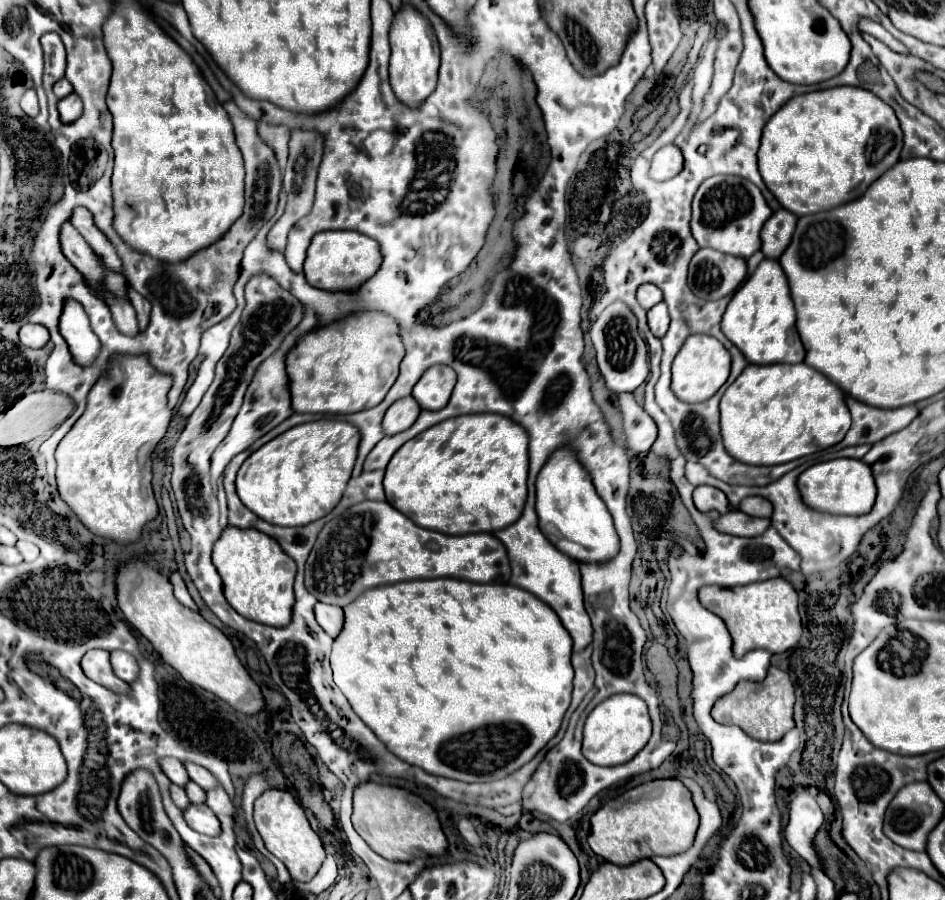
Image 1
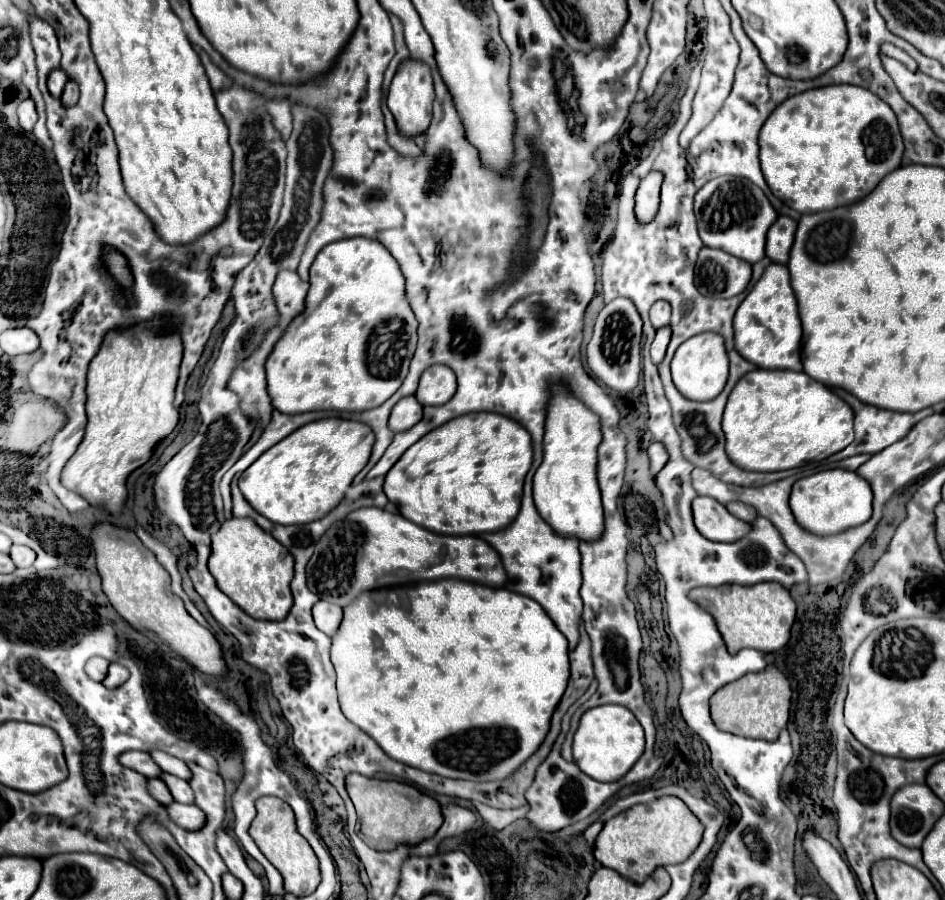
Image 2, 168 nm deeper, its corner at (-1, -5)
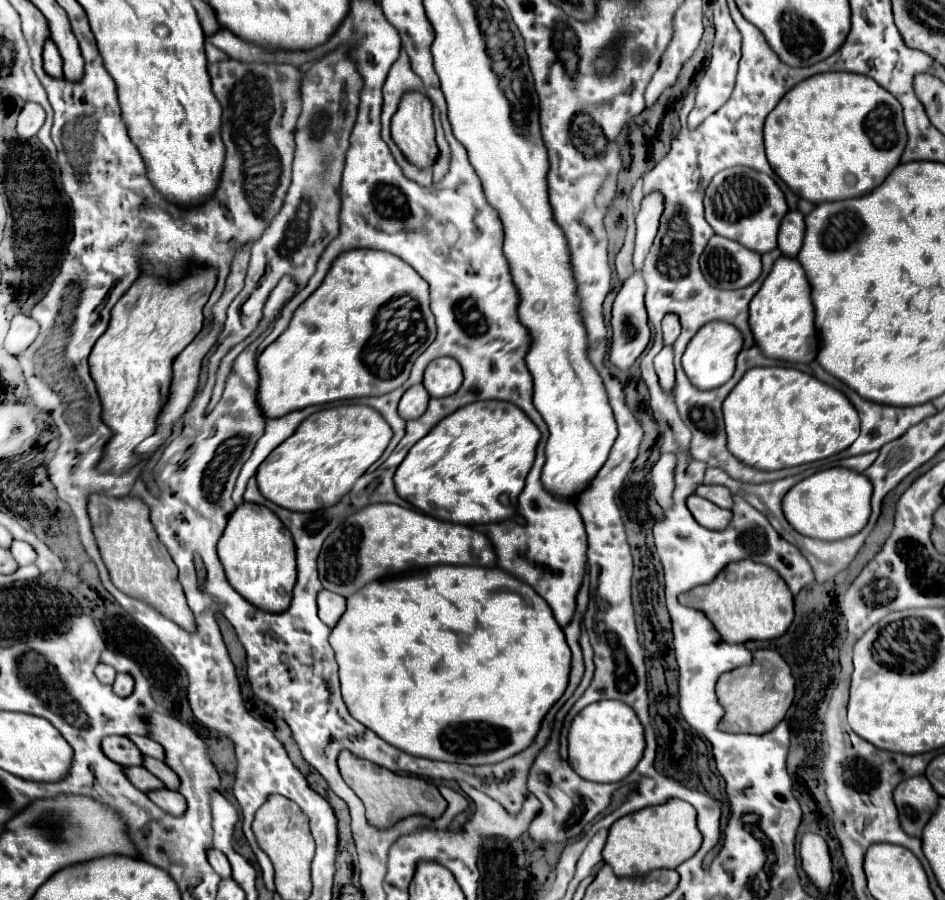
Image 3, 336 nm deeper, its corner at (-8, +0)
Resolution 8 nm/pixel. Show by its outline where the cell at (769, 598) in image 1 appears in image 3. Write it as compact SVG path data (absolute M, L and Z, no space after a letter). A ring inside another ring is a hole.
M752 560L728 564L710 584L680 594L678 602L706 614L716 632L730 644L778 638L788 630L794 618L794 598L786 582L772 568Z

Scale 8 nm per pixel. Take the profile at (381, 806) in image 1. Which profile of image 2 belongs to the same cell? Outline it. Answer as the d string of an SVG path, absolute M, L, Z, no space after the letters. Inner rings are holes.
M357 773L347 777L347 793L355 805L359 817L359 835L373 849L395 849L401 843L417 845L437 833L443 823L439 803L417 791L415 787L399 781L369 779Z

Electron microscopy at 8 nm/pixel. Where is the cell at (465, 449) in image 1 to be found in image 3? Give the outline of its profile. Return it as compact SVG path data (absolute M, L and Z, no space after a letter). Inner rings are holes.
M490 400L466 404L464 408L452 412L452 416L440 420L420 442L414 444L414 448L410 448L394 474L396 492L412 506L416 504L416 508L424 514L446 522L474 526L516 518L518 494L524 488L524 480L534 464L538 440L540 430L512 402Z

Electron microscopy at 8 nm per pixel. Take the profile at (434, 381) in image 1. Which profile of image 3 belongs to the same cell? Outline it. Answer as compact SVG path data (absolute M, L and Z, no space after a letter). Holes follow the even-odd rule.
M436 358L424 372L424 388L432 398L454 394L462 386L462 368L454 358Z

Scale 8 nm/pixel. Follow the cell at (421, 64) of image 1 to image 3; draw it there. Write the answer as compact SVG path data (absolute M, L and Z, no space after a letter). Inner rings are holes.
M418 92L404 94L392 118L392 140L418 168L428 168L436 160L438 148L434 140L432 104L426 96Z

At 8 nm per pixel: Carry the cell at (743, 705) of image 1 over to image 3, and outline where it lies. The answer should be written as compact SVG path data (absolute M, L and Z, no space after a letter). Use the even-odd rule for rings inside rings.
M756 650L752 656L752 664L734 668L716 682L716 696L724 708L720 730L746 734L770 732L784 718L794 700L794 678L784 658L774 650Z

